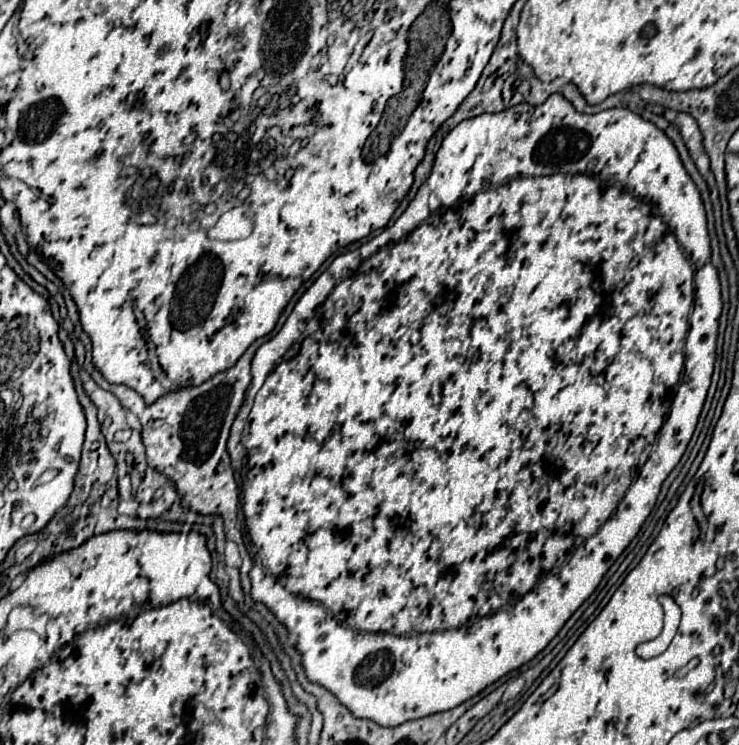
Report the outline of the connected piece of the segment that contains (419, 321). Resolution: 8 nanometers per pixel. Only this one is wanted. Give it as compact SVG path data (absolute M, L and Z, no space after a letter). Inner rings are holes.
M555 94L555 96L549 96L547 102L543 102L541 106L517 104L513 108L509 108L509 110L499 112L499 114L475 116L475 118L463 120L459 126L455 126L445 136L445 140L443 140L437 156L435 156L435 164L433 164L431 176L419 188L415 200L399 216L399 220L391 228L385 228L379 236L371 238L367 244L359 246L357 250L351 250L351 252L345 252L345 254L337 256L331 262L331 266L315 280L315 284L295 304L293 312L289 314L287 322L283 324L279 334L257 350L257 354L253 358L253 364L251 364L253 382L251 382L251 386L247 390L243 408L241 408L233 428L231 428L231 436L229 436L229 442L227 442L231 467L234 471L241 471L245 448L247 476L243 480L243 514L245 514L245 526L247 526L249 542L255 548L255 556L253 556L255 564L253 564L253 568L249 572L251 598L255 602L265 604L275 614L275 618L281 624L285 624L289 634L297 636L295 648L301 654L301 664L303 664L307 680L311 680L311 682L327 688L331 694L335 694L337 700L355 718L367 718L367 720L377 722L379 726L399 726L399 724L403 724L407 720L415 720L415 718L423 718L423 716L429 716L429 714L435 714L435 712L451 710L451 708L463 704L465 700L473 698L481 690L485 690L489 684L493 684L495 680L499 680L507 672L517 670L519 666L523 666L531 658L535 658L555 638L555 634L563 628L563 624L571 618L571 614L593 594L593 590L599 586L601 578L611 568L611 564L617 560L617 556L637 536L637 532L641 530L643 522L647 520L647 516L651 514L651 510L653 510L653 506L657 502L657 496L661 492L663 480L669 476L669 472L681 460L681 456L683 456L683 452L685 452L685 448L687 448L687 444L689 444L689 440L693 436L693 430L697 426L697 420L699 420L699 414L701 414L701 408L703 408L709 384L711 384L721 308L723 308L721 306L721 288L719 288L717 270L711 264L710 237L707 234L705 208L703 208L699 190L697 190L695 182L691 180L691 176L687 176L687 170L683 168L683 162L679 160L679 152L675 152L675 146L671 144L671 140L667 140L667 136L663 136L663 132L659 132L659 128L655 128L655 124L643 120L641 116L633 114L625 106L609 108L609 110L603 110L599 114L581 114L581 112L577 112L573 108L573 104L569 100L565 100L561 94ZM587 156L589 156L589 162L597 160L595 174L591 174L591 176L587 176L587 174L571 176L567 172L555 172L551 168L551 164L553 166L555 164L587 164ZM691 308L693 308L691 324L687 324L687 312L691 312Z

